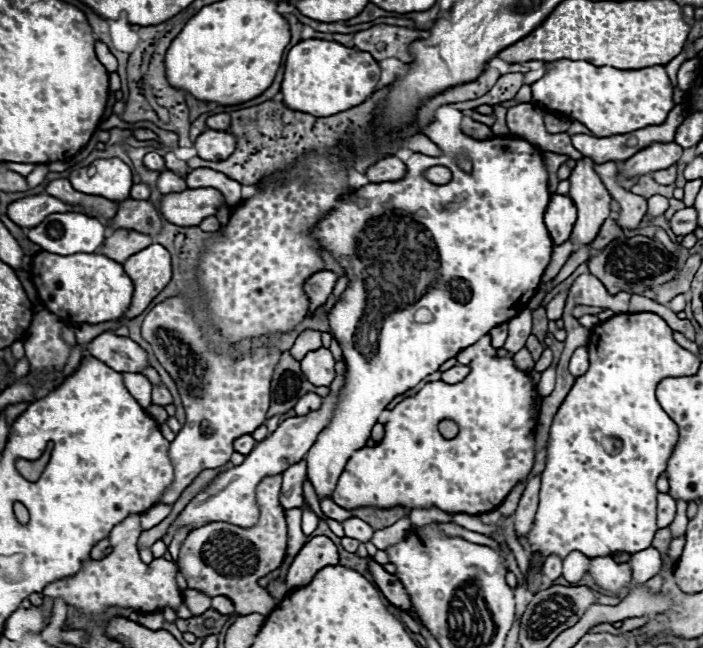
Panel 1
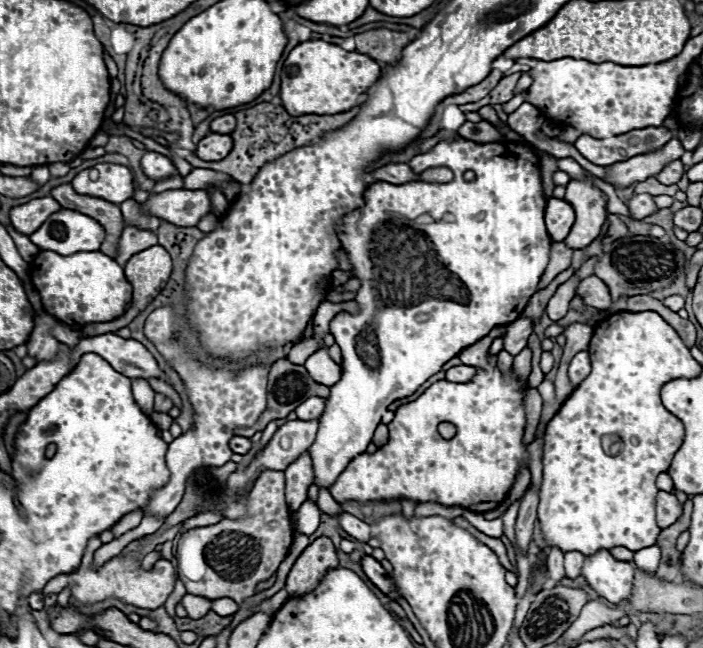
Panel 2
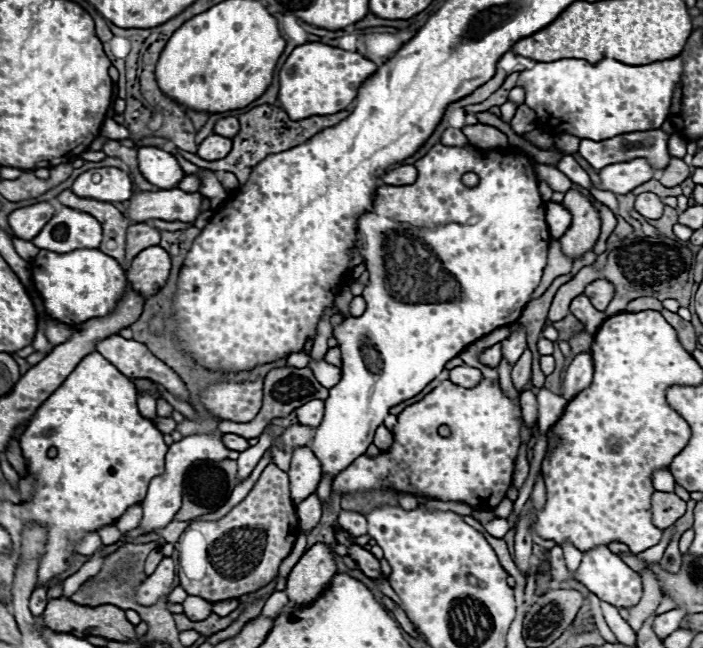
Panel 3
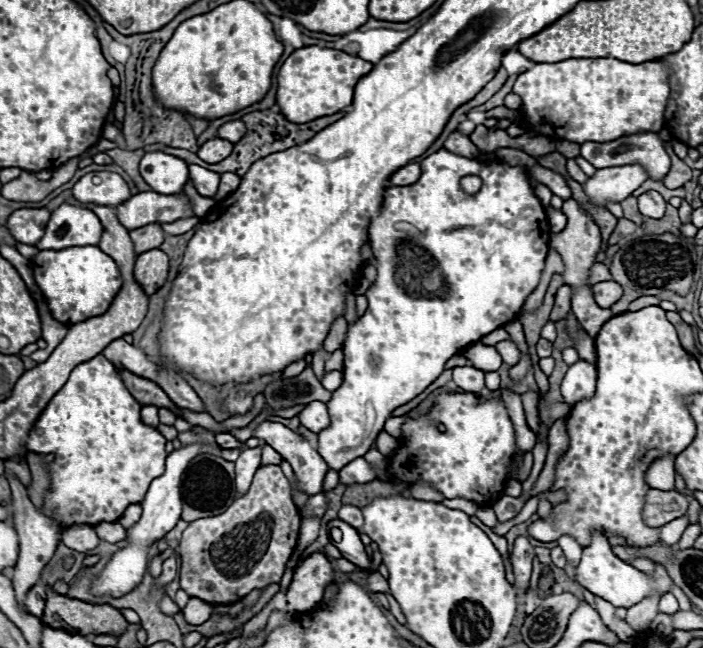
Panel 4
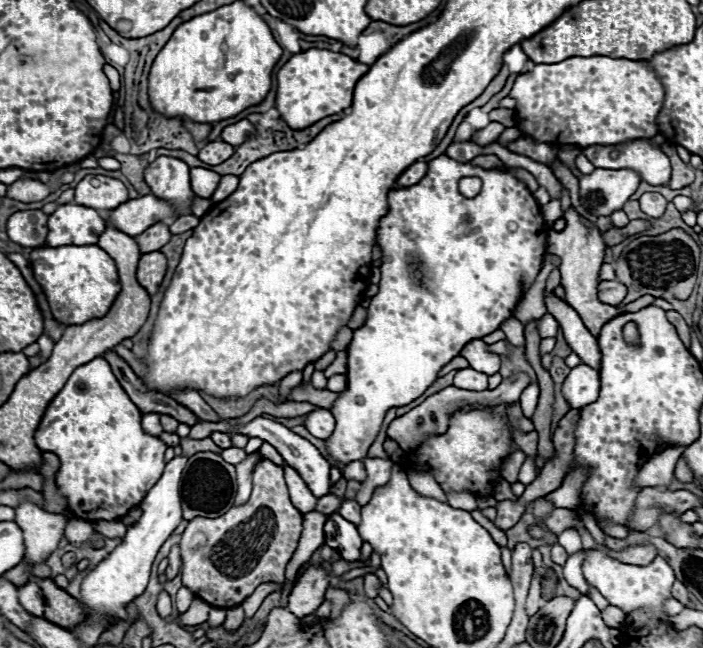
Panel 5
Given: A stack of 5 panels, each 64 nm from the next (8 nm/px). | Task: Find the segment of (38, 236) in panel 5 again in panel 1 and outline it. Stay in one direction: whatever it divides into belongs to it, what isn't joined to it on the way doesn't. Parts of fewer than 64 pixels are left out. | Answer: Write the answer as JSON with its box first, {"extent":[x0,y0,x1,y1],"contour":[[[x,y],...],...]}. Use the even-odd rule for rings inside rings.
{"extent":[8,194,80,230],"contour":[[[50,194],[28,196],[22,200],[16,200],[8,206],[8,218],[26,230],[38,226],[46,216],[50,216],[54,212],[80,212],[80,208],[68,206]]]}

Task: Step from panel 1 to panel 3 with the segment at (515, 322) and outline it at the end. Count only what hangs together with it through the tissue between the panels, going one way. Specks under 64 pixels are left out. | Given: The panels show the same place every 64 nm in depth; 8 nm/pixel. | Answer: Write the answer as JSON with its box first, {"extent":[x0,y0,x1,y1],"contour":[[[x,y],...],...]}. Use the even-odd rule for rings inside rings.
{"extent":[500,326,526,364],"contour":[[[520,326],[518,332],[512,332],[506,340],[502,340],[500,346],[502,346],[502,356],[510,364],[516,364],[516,360],[522,356],[522,352],[526,348],[526,332],[524,332],[524,326]]]}

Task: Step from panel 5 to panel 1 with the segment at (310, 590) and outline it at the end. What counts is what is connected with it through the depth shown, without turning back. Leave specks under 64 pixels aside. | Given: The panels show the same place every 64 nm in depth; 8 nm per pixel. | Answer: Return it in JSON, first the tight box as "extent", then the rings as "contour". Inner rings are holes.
{"extent":[286,536,338,590],"contour":[[[316,536],[308,544],[304,544],[304,548],[294,558],[286,576],[286,586],[288,590],[298,590],[302,586],[308,586],[318,570],[336,564],[338,564],[338,550],[334,542],[326,536]]]}

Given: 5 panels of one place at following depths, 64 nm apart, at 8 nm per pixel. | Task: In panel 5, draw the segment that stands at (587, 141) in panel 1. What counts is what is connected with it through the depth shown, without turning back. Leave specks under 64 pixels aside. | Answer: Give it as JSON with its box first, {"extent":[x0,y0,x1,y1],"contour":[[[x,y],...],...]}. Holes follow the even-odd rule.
{"extent":[584,138,670,186],"contour":[[[648,138],[632,140],[616,146],[588,146],[584,154],[596,168],[606,170],[634,170],[642,182],[652,186],[664,186],[670,180],[668,156],[650,144]]]}

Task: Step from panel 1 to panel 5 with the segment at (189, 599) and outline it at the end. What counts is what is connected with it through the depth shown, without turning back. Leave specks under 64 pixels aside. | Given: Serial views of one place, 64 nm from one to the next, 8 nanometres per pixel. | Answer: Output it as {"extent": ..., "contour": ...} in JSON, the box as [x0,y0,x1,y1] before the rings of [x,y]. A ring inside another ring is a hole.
{"extent":[178,600,212,626],"contour":[[[194,600],[192,606],[188,608],[188,612],[184,612],[184,614],[178,616],[178,622],[182,626],[198,626],[198,624],[202,624],[202,622],[208,620],[210,608],[212,606],[206,604],[206,602],[202,602],[202,600]]]}

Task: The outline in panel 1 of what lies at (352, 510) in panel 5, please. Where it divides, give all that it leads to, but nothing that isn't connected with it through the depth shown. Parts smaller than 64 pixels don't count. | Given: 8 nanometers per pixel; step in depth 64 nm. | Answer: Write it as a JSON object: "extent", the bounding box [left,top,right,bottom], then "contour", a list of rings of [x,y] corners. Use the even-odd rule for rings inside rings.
{"extent":[342,518,374,542],"contour":[[[348,518],[342,522],[342,526],[344,526],[344,532],[348,538],[360,540],[360,542],[368,542],[374,534],[374,528],[368,526],[366,522],[362,522],[360,518]]]}

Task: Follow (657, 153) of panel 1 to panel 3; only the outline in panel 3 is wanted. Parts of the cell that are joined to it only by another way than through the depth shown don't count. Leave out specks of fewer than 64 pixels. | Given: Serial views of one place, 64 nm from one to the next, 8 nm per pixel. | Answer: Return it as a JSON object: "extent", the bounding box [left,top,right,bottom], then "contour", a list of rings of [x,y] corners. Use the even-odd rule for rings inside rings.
{"extent":[598,134,686,196],"contour":[[[672,134],[670,140],[668,140],[668,150],[670,150],[672,156],[676,156],[676,158],[684,158],[684,156],[686,156],[686,142],[684,142],[680,136]],[[642,158],[622,162],[622,164],[614,164],[614,166],[606,166],[598,172],[600,190],[622,196],[622,194],[632,192],[640,184],[648,182],[654,176],[654,172],[656,170]]]}

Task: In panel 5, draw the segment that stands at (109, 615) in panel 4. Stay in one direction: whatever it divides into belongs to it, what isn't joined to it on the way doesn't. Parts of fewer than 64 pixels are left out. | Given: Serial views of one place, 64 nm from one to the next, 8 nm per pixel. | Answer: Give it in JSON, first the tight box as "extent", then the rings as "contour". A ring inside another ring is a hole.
{"extent":[36,578,86,628],"contour":[[[36,578],[36,584],[46,590],[44,618],[62,628],[72,628],[86,618],[82,606],[64,590],[60,590],[52,578]]]}

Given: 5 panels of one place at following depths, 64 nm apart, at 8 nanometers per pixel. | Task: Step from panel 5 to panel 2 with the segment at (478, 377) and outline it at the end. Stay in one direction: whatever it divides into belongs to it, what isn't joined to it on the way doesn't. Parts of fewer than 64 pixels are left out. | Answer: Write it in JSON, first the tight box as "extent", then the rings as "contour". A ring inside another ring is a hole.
{"extent":[446,364,476,382],"contour":[[[460,364],[460,366],[446,370],[446,380],[450,380],[450,382],[470,382],[470,378],[474,378],[474,374],[476,374],[474,366]]]}

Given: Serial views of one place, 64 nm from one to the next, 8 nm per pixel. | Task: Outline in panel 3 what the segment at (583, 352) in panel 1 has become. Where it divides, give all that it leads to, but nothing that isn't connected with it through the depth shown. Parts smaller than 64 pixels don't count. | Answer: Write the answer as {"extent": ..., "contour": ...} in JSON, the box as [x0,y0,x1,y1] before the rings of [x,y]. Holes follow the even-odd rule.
{"extent":[562,354,594,400],"contour":[[[578,354],[578,356],[570,362],[570,366],[568,366],[568,370],[566,370],[562,396],[564,396],[566,400],[572,400],[572,398],[578,396],[582,390],[590,388],[592,376],[594,376],[594,364],[592,364],[590,354]]]}

